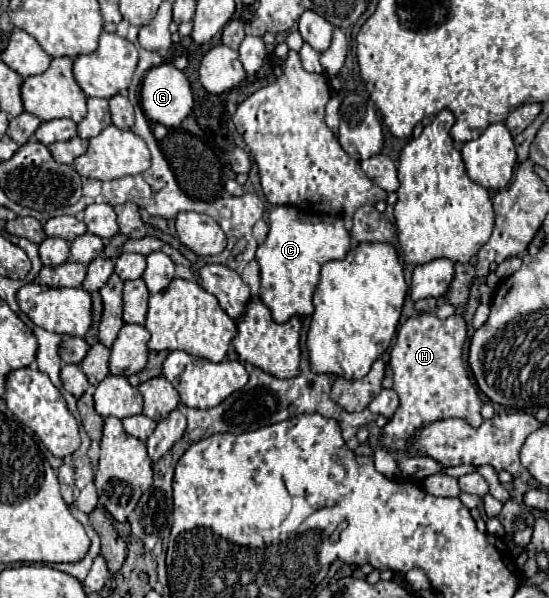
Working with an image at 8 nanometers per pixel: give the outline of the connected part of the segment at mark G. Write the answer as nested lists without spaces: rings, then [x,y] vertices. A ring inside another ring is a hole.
[[[162,63],[146,73],[140,97],[144,113],[164,127],[180,127],[194,107],[188,79],[172,63]]]

